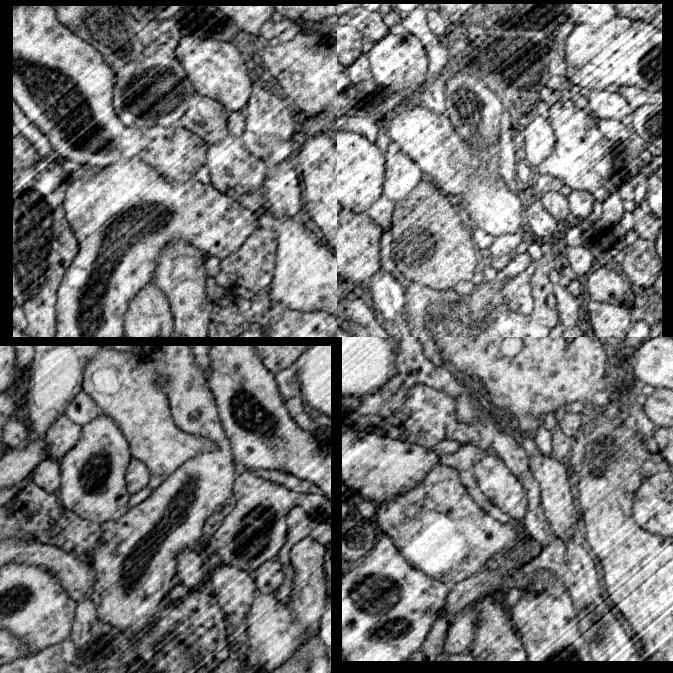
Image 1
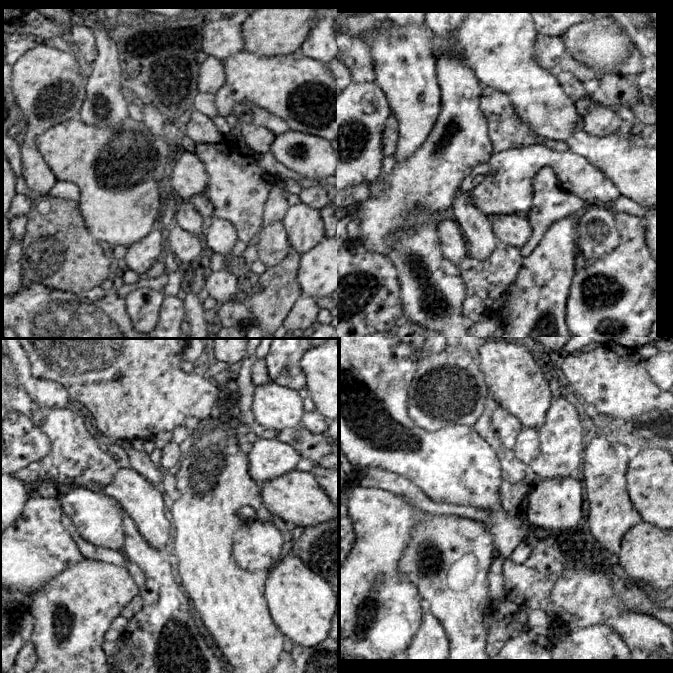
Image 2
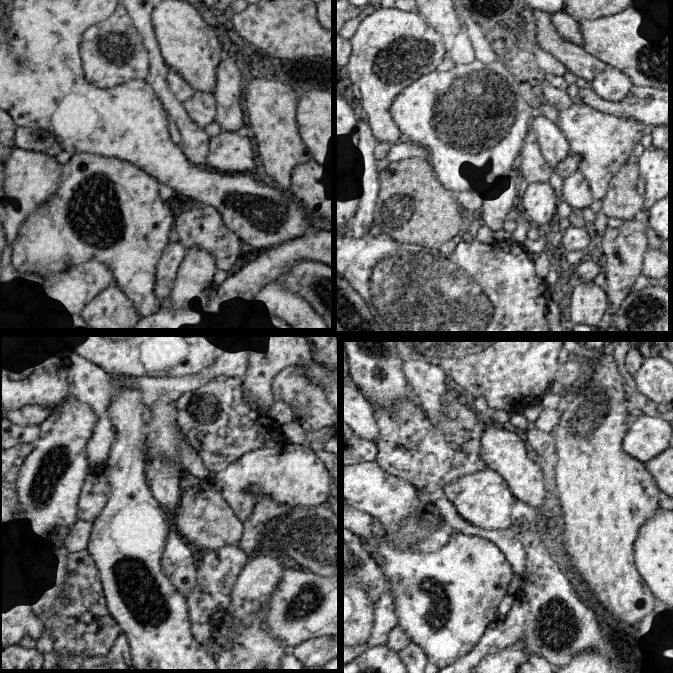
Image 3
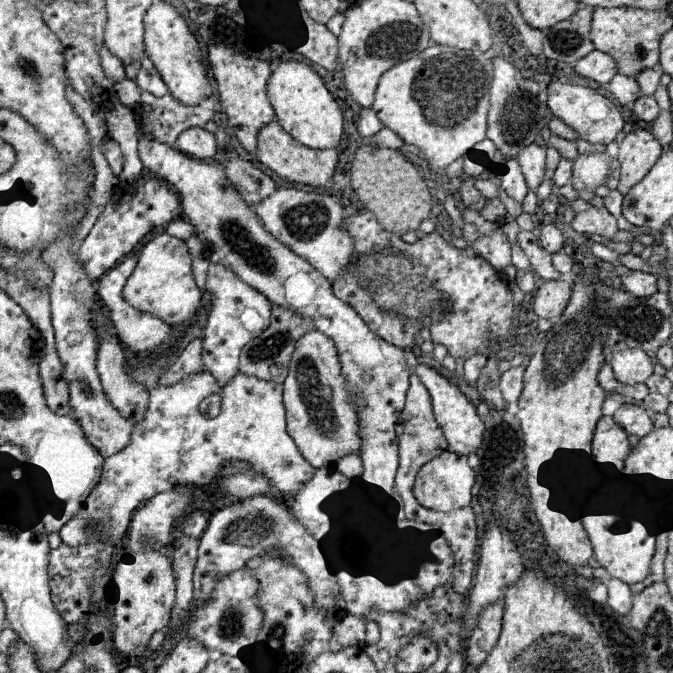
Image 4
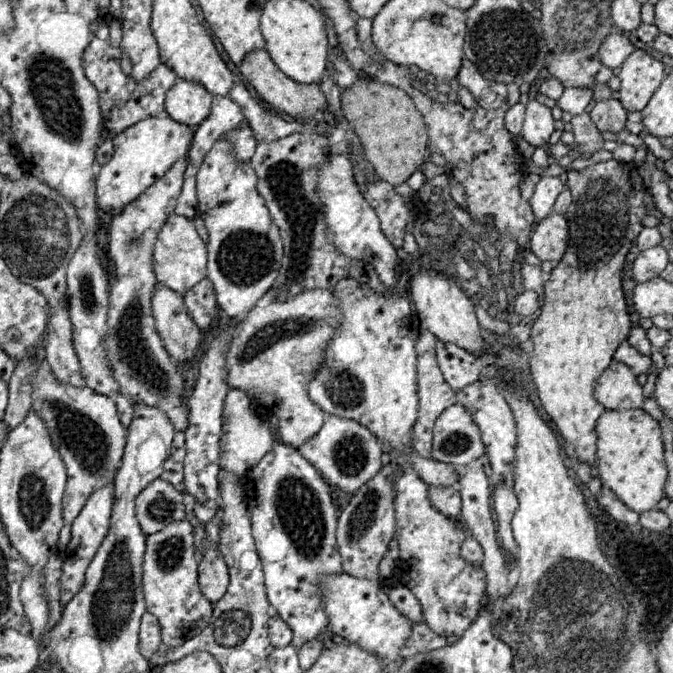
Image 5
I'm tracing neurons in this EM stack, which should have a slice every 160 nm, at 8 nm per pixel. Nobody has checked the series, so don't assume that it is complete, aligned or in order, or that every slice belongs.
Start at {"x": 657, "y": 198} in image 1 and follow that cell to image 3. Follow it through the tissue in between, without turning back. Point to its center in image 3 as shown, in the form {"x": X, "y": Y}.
{"x": 662, "y": 176}

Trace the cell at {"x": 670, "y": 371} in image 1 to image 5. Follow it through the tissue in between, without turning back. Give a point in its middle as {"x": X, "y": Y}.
{"x": 658, "y": 296}

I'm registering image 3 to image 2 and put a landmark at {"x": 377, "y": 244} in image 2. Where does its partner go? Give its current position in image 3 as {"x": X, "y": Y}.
{"x": 95, "y": 553}

